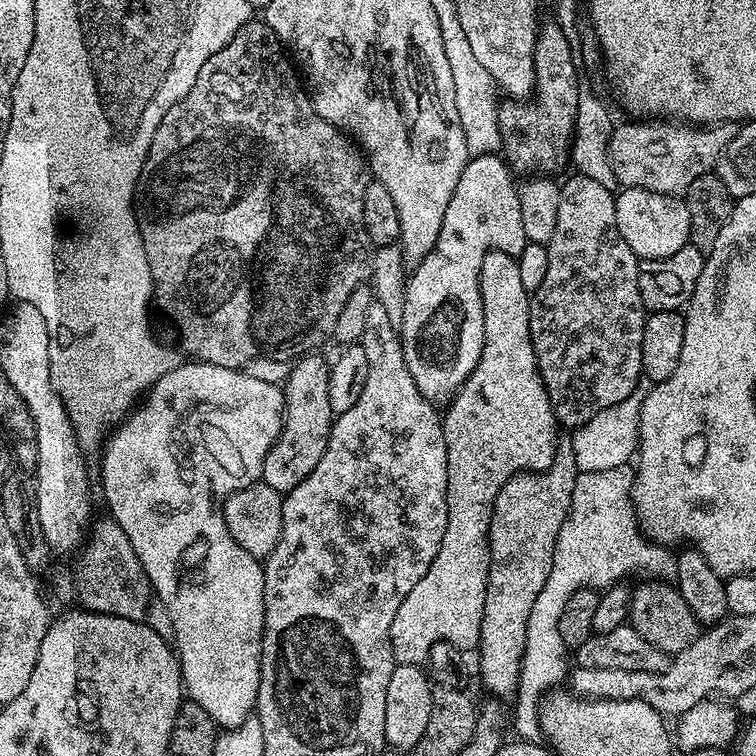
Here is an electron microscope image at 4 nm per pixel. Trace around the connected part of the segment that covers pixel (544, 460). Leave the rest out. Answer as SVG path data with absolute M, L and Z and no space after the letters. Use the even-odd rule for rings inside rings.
M495 250L488 252L482 260L480 289L486 326L482 358L478 358L478 366L474 366L470 378L466 378L447 405L448 413L445 411L442 416L448 467L446 534L442 534L442 546L438 546L438 554L434 554L430 570L426 570L426 574L422 574L422 579L414 585L414 590L402 598L402 606L398 606L398 614L394 614L394 623L390 626L390 646L397 664L423 665L434 642L445 640L457 650L475 649L479 645L490 570L490 518L498 490L502 490L502 486L520 472L545 472L554 462L556 453L558 421L535 358L530 338L530 294L526 286L522 286L516 257Z

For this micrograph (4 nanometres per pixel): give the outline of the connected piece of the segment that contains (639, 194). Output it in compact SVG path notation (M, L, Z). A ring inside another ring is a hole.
M625 188L616 196L618 230L626 238L626 246L640 260L670 258L685 248L690 234L690 210L678 196L667 196L641 188Z

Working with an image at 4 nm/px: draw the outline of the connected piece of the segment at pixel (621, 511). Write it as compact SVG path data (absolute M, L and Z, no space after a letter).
M631 463L613 466L611 470L577 471L574 482L572 505L568 511L566 522L558 534L558 542L554 546L554 562L550 566L550 578L546 578L546 586L538 590L538 598L530 610L530 622L526 622L526 650L520 667L520 684L516 687L514 703L516 713L510 716L510 724L516 727L515 735L522 740L533 742L541 739L540 701L553 686L565 679L570 672L570 649L562 642L562 610L566 610L566 602L570 602L570 594L583 588L603 590L619 584L632 571L640 572L644 568L645 577L659 578L665 582L675 582L678 578L676 556L671 547L656 544L647 539L640 531L640 522L636 519L636 507L632 504L632 487L636 481L636 469Z

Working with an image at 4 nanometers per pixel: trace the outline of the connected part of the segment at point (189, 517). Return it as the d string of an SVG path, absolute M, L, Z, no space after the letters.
M181 362L174 370L170 370L154 386L148 389L146 395L128 413L126 419L107 437L103 445L104 461L100 464L100 484L104 487L104 500L108 503L111 519L126 532L134 553L151 591L156 591L158 599L164 603L168 611L168 620L172 623L174 651L180 662L182 688L187 699L193 704L202 706L206 714L221 729L238 728L253 715L256 707L256 695L260 685L260 643L264 637L264 566L257 557L246 554L238 542L226 530L224 521L224 503L238 490L257 483L264 475L264 459L274 446L278 434L284 425L284 394L285 389L280 384L262 382L262 378L254 378L251 371L214 366L199 362Z

